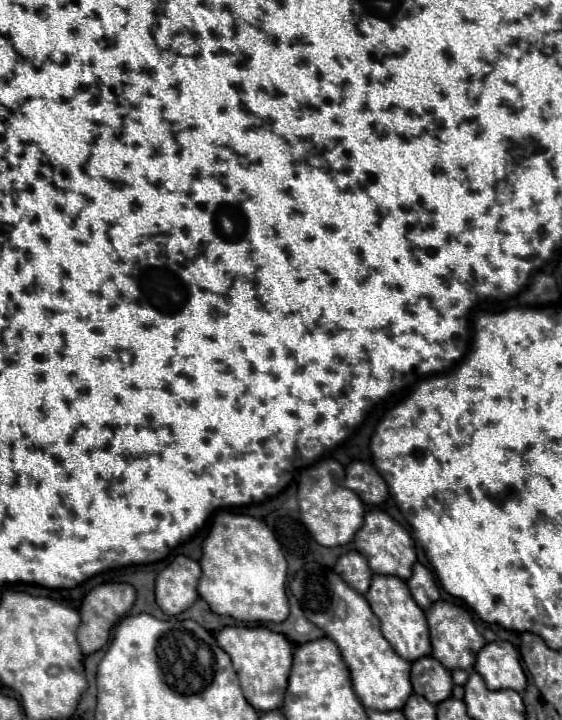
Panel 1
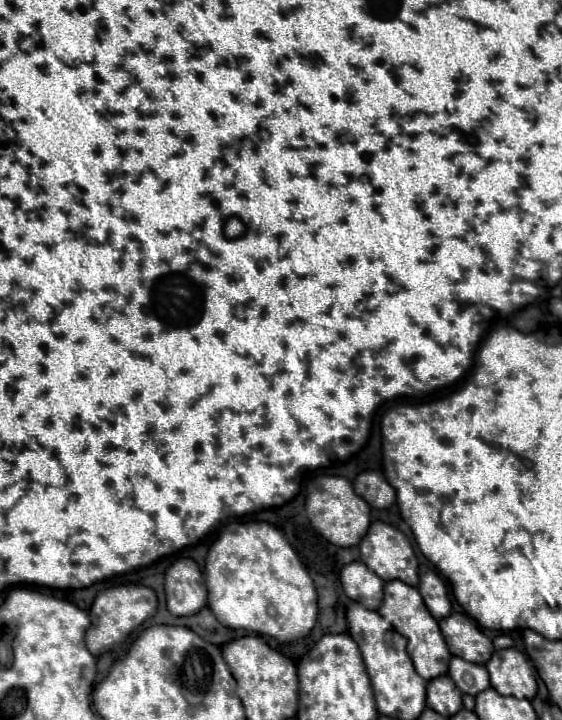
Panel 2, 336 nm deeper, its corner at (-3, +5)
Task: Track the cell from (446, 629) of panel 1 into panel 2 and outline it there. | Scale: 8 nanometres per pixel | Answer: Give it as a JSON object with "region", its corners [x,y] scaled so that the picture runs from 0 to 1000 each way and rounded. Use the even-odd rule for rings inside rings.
{"region":[[[802,853],[781,861],[788,886],[806,911],[831,919],[867,922],[877,908],[877,892],[852,875],[852,869],[827,853]]]}

